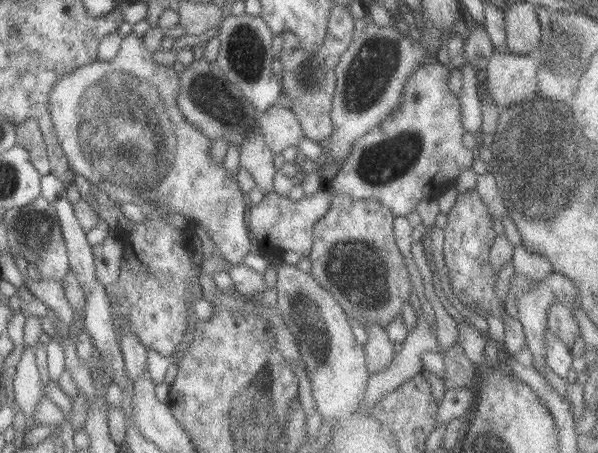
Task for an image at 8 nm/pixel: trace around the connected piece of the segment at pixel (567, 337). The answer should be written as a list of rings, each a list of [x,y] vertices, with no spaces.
[[[577,300],[570,305],[554,303],[547,311],[546,329],[548,329],[557,339],[560,339],[569,349],[574,340],[579,337],[578,327],[571,314],[578,308]]]

